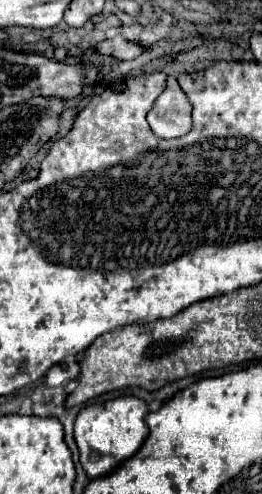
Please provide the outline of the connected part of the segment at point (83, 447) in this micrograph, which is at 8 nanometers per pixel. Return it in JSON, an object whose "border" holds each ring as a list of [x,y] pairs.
{"border":[[[121,396],[115,400],[107,400],[105,404],[85,406],[75,418],[75,442],[81,454],[83,470],[89,478],[101,476],[117,468],[123,460],[131,458],[145,438],[149,436],[149,428],[145,424],[147,404],[135,396]]]}

